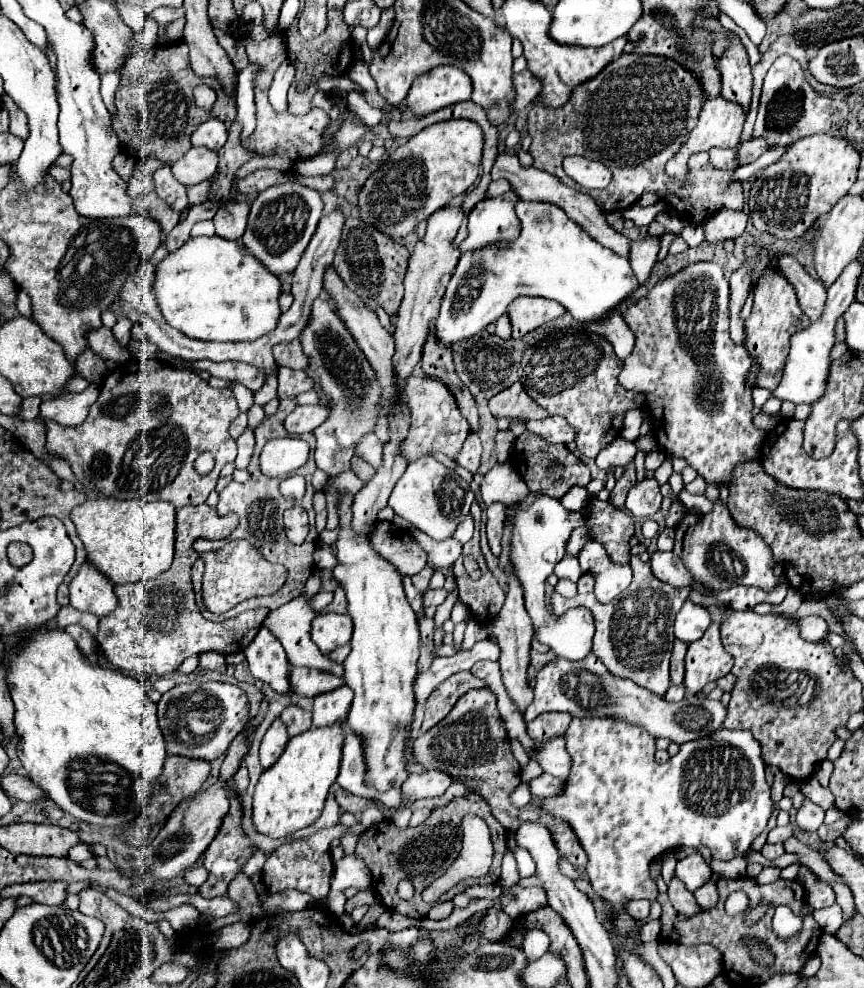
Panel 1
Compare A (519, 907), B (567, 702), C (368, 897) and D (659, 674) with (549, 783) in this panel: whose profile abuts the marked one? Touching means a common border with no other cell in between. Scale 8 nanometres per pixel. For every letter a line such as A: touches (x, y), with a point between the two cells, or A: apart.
A: apart
B: apart
C: apart
D: apart

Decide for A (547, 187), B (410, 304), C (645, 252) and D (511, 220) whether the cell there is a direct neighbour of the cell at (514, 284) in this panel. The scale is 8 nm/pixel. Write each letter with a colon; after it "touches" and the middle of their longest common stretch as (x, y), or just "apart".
A: touches (579, 225)
B: touches (444, 291)
C: touches (633, 272)
D: touches (502, 242)

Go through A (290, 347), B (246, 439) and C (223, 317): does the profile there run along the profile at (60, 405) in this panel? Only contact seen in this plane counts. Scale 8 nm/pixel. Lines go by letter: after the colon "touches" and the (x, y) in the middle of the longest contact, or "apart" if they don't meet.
A: apart
B: apart
C: apart

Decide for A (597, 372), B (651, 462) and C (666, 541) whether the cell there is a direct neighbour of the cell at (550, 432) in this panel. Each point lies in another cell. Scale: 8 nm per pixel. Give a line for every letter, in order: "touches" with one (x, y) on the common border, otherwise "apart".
A: touches (566, 422)
B: apart
C: apart

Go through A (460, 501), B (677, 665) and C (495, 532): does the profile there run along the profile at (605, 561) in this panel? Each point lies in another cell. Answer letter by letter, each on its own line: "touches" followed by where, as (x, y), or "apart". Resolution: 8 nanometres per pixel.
A: apart
B: apart
C: apart

